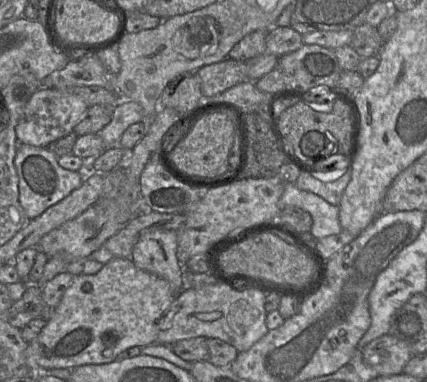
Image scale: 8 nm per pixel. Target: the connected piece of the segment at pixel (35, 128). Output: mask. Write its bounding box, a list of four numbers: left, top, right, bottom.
[16,87,89,148]

